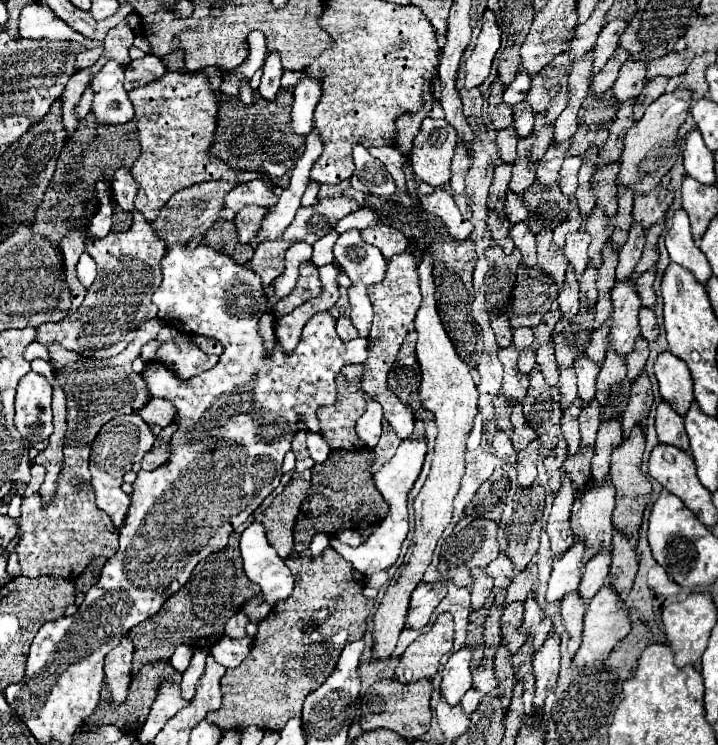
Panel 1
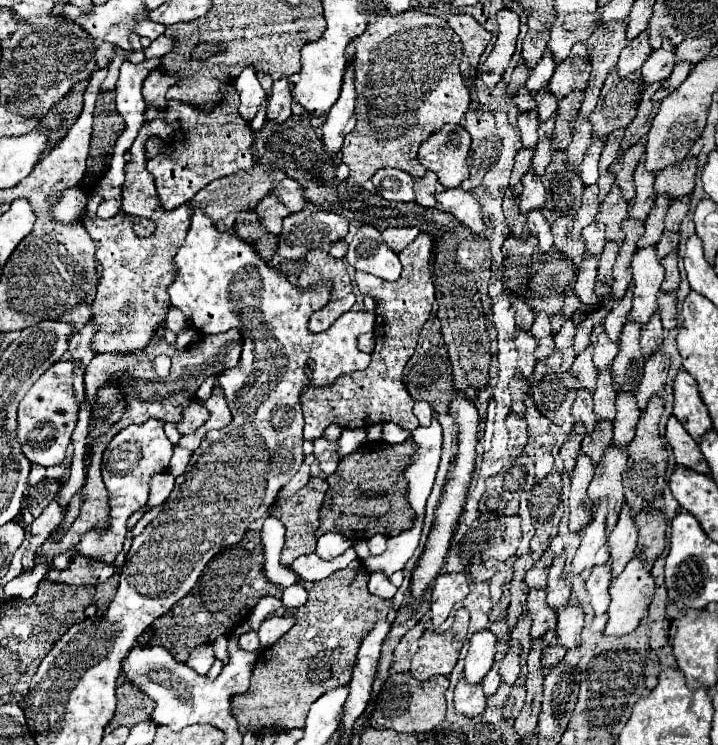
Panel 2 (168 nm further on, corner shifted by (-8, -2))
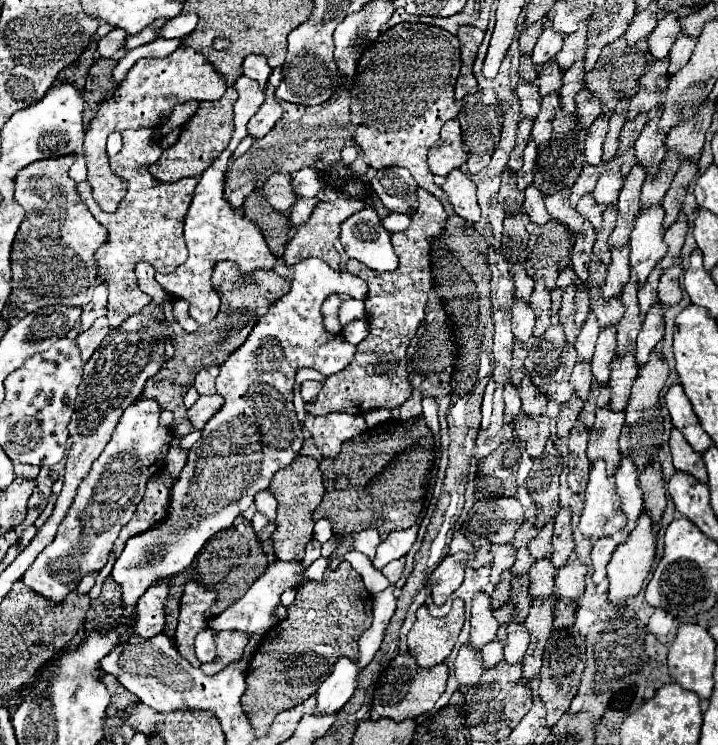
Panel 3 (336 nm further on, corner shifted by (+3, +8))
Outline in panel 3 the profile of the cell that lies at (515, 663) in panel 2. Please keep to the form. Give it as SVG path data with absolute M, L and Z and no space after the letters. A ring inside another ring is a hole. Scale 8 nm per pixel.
M509 624L507 626L507 644L505 644L505 662L517 664L523 660L529 646L529 634L525 626L521 624Z

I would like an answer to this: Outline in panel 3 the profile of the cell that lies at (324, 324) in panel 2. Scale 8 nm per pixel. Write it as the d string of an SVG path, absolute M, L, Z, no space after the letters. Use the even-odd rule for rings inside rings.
M333 294L333 296L329 296L329 298L323 302L323 306L321 306L321 312L323 312L323 324L325 324L325 328L329 328L329 332L339 332L339 330L341 330L339 320L337 320L339 304L341 304L339 296Z

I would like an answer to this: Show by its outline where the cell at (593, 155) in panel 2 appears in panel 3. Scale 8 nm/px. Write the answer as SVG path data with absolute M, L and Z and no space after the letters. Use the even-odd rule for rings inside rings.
M599 116L589 132L587 132L587 140L585 140L585 162L591 166L599 166L601 164L601 146L607 134L607 124L609 124L609 116Z

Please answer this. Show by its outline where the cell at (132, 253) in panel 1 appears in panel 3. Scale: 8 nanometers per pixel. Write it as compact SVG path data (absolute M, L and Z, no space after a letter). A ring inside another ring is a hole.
M151 128L123 132L123 148L113 158L113 174L125 180L127 194L115 212L103 212L91 198L89 188L79 188L77 184L81 200L95 216L95 220L101 222L109 232L109 240L95 252L95 260L99 278L103 278L109 290L107 320L111 328L117 328L123 320L127 320L131 314L137 314L143 306L151 302L151 298L143 294L135 282L137 262L149 262L156 272L169 274L187 260L187 248L183 242L183 218L187 214L193 190L199 179L183 178L175 184L161 184L159 180L155 180L149 174L149 166L161 157L161 148L151 142L151 136Z

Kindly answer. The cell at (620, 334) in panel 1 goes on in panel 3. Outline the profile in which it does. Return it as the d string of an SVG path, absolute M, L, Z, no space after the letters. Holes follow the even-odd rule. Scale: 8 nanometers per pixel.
M651 206L641 212L635 220L629 248L631 248L631 278L637 280L639 286L645 284L651 270L665 256L667 246L663 242L663 208Z

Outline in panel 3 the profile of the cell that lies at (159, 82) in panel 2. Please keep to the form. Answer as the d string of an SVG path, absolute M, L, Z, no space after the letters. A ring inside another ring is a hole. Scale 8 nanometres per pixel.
M177 48L167 58L141 58L127 74L127 78L119 84L115 94L99 104L97 118L93 118L83 144L83 156L87 162L87 182L93 188L93 198L99 204L101 210L113 212L113 208L119 206L121 198L125 196L125 184L121 178L117 178L107 162L105 152L105 140L111 132L127 130L127 128L143 128L161 126L177 102L187 100L219 100L225 92L225 80L215 72L215 68L209 64L209 60L195 52L193 48Z

